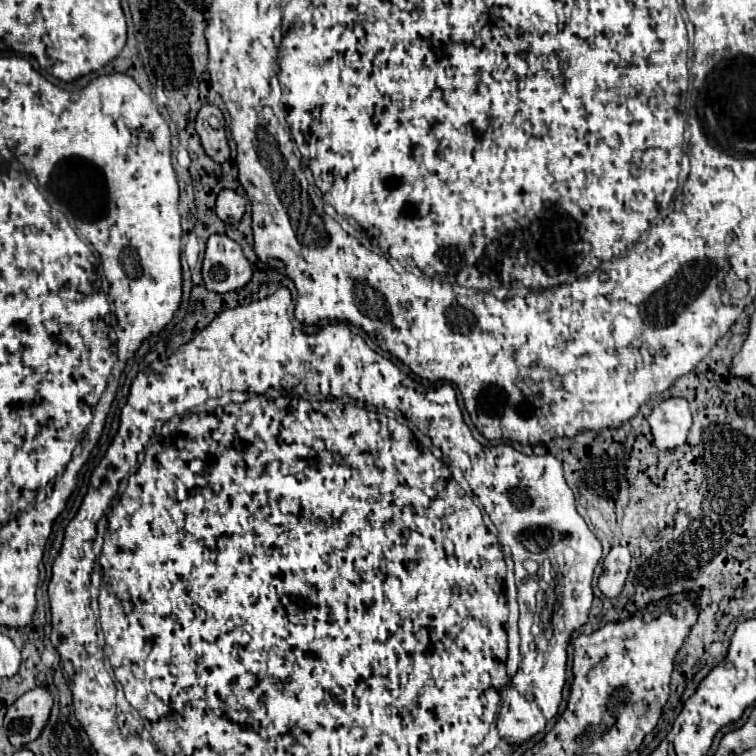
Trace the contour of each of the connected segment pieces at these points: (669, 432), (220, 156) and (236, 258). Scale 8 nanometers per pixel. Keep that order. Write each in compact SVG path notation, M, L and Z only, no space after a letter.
M671 397L653 407L649 417L657 449L675 449L685 443L691 427L691 411L685 399Z
M203 105L197 113L195 129L201 137L201 145L205 153L217 161L223 163L229 159L229 145L225 135L225 119L219 107L215 105Z
M211 235L203 259L203 281L209 291L229 293L245 287L253 269L245 259L241 245L227 235Z

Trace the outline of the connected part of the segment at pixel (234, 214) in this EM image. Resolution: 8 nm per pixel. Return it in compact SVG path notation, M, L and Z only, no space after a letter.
M223 189L219 195L217 195L217 205L215 205L215 213L221 221L225 223L239 223L243 213L245 213L245 199L241 195L237 195L235 191L231 189Z

